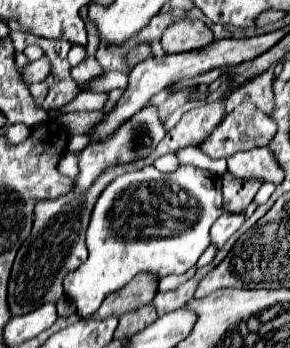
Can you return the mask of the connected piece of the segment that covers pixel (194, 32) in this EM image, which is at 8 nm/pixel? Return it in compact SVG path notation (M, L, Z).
M180 19L172 23L160 43L164 53L184 53L184 51L196 51L214 41L212 31L202 23L202 21L190 21L190 19Z

